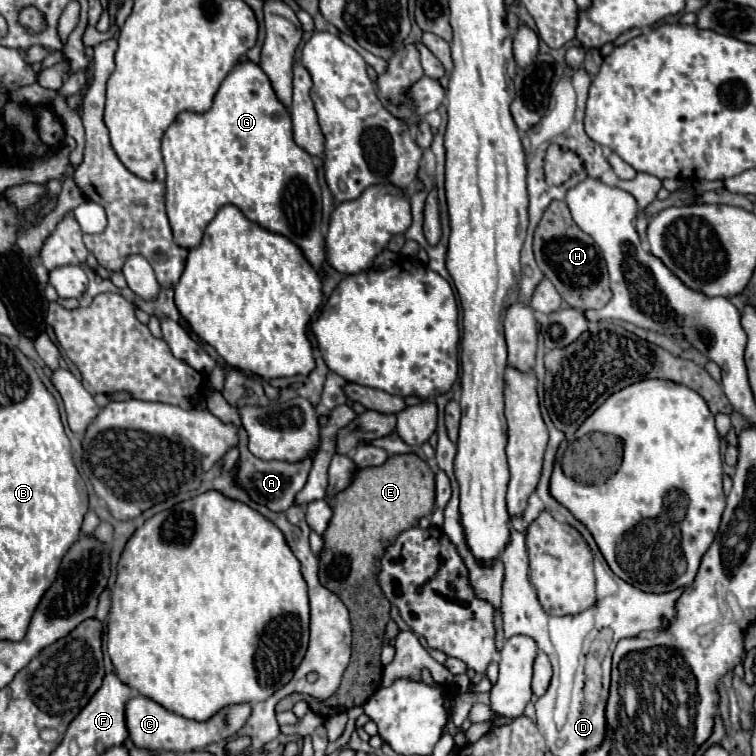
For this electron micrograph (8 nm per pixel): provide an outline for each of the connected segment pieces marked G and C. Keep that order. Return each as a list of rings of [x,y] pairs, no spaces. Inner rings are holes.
[[[251,60],[247,62],[239,62],[229,74],[227,78],[223,80],[215,100],[213,100],[213,106],[207,110],[207,112],[181,112],[175,122],[167,128],[165,134],[163,134],[163,160],[165,160],[165,210],[167,210],[167,216],[169,216],[169,224],[171,224],[171,230],[173,230],[173,238],[179,246],[183,248],[193,248],[201,242],[201,236],[203,236],[203,230],[205,226],[215,218],[217,210],[223,208],[225,204],[235,204],[249,220],[257,222],[259,226],[271,230],[271,232],[277,232],[277,234],[283,234],[287,236],[291,242],[295,242],[305,258],[311,262],[313,268],[319,270],[319,274],[325,274],[321,268],[323,268],[323,262],[325,262],[325,250],[323,250],[323,238],[321,238],[321,190],[319,190],[319,184],[317,184],[317,170],[313,166],[313,160],[311,156],[295,144],[293,140],[293,130],[291,130],[291,116],[289,116],[289,110],[283,106],[283,102],[277,98],[267,74],[261,70],[259,64],[253,64]]]
[[[133,696],[125,706],[127,730],[129,730],[129,736],[131,736],[133,744],[139,746],[139,748],[147,748],[151,752],[161,752],[161,750],[173,750],[173,752],[203,750],[213,742],[235,736],[247,724],[249,716],[251,716],[251,704],[247,704],[247,702],[225,706],[205,722],[187,720],[187,718],[163,708],[155,700],[145,698],[145,696]]]

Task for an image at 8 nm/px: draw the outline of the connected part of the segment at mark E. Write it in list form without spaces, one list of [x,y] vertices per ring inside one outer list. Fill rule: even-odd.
[[[413,452],[395,454],[389,456],[381,466],[355,470],[351,484],[327,502],[333,508],[333,518],[323,534],[325,548],[319,554],[319,578],[321,584],[329,586],[329,590],[333,590],[349,608],[353,624],[353,654],[343,674],[341,686],[331,698],[317,702],[311,696],[301,698],[299,694],[289,694],[277,704],[277,712],[291,710],[295,702],[307,700],[313,712],[331,716],[339,710],[363,706],[367,698],[381,686],[383,664],[379,662],[379,654],[391,604],[377,586],[377,566],[381,554],[401,530],[417,526],[423,516],[431,514],[435,506],[435,472],[427,460]]]

